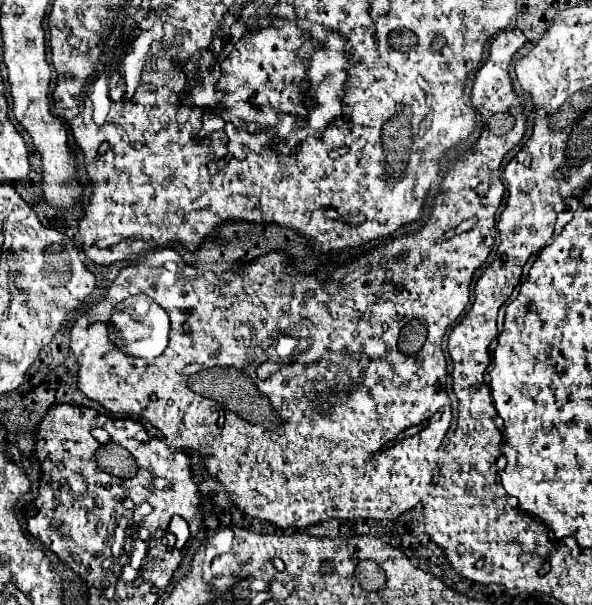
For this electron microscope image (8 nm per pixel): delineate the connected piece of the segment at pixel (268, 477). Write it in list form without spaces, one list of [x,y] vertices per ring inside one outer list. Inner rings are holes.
[[[519,29],[501,31],[495,37],[489,59],[479,69],[471,93],[471,103],[485,123],[483,133],[473,149],[467,151],[467,155],[445,175],[443,189],[421,231],[387,241],[371,249],[367,255],[359,255],[341,266],[330,264],[311,274],[295,273],[293,267],[287,265],[287,259],[277,251],[261,255],[247,265],[241,275],[232,271],[216,274],[189,267],[173,249],[149,253],[141,257],[137,265],[121,271],[109,287],[107,301],[117,305],[125,297],[145,293],[169,313],[171,333],[185,333],[169,337],[165,353],[151,363],[145,361],[145,369],[149,369],[149,389],[137,391],[127,389],[129,369],[133,371],[135,361],[125,357],[125,353],[121,353],[107,337],[111,315],[81,315],[71,329],[71,351],[79,361],[79,389],[89,399],[99,401],[113,415],[145,417],[177,449],[197,451],[203,457],[207,471],[227,489],[235,507],[251,517],[271,521],[283,530],[290,527],[302,529],[327,521],[327,517],[352,521],[397,519],[401,513],[421,503],[427,485],[433,479],[433,469],[437,467],[437,449],[451,425],[451,401],[445,393],[446,359],[441,349],[443,335],[469,305],[469,283],[475,269],[479,269],[489,255],[477,255],[475,251],[479,251],[485,237],[493,233],[495,211],[505,193],[505,185],[499,177],[501,161],[523,139],[527,129],[525,109],[521,107],[509,77],[509,65],[525,41],[527,37]],[[467,219],[475,219],[475,225],[463,229],[461,223]],[[277,335],[296,338],[299,342],[295,347],[297,351],[289,357],[279,357],[275,351]],[[263,353],[265,359],[279,361],[283,367],[269,375],[267,387],[263,387],[265,381],[257,379],[257,387],[263,395],[269,395],[271,403],[261,405],[261,417],[257,417],[255,425],[249,421],[231,423],[229,409],[221,409],[217,401],[207,401],[189,387],[193,375],[214,366],[231,367],[235,363],[259,367],[263,363]],[[439,411],[441,417],[433,419],[433,425],[425,425],[419,435],[399,443],[395,441],[407,427],[421,425]]]

